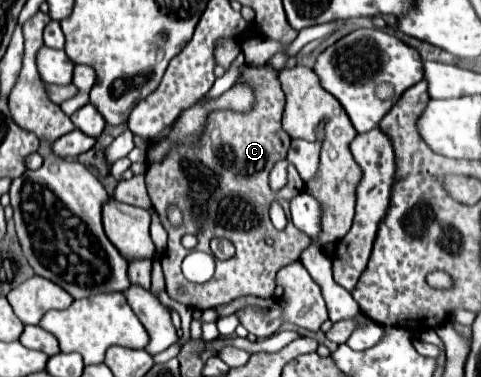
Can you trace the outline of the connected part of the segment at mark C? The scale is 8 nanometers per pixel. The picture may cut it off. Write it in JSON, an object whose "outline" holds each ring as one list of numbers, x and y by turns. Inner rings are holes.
{"outline":[[242,64,236,82,252,86,256,98,252,110,214,110,214,114,208,114,202,142,198,142,198,146,178,146,178,150,170,150,162,162,150,162,146,168,146,186,152,206,158,210,168,232,168,246,160,258,166,276,166,292,172,300,198,310,216,308,248,294,272,298,276,272,286,264,296,262,302,250,310,246,310,238,290,222,290,216,284,230,276,230,268,218,272,200,278,200,280,206,288,210,290,200,304,190,304,182,294,166,288,166,288,184,282,190,272,192,268,186,272,166,278,160,284,160,290,148,290,136,282,130,286,100,278,82,278,70,268,64],[168,206,176,206,182,212,180,226,168,224],[184,234,194,234,198,238,196,250,208,250,208,240,216,236,228,238,234,244,236,254,230,260,216,260,216,272,208,282,186,282,180,270,180,264,188,254,180,244],[266,236,274,240,272,246,264,244],[180,288,184,292,178,292]]}

